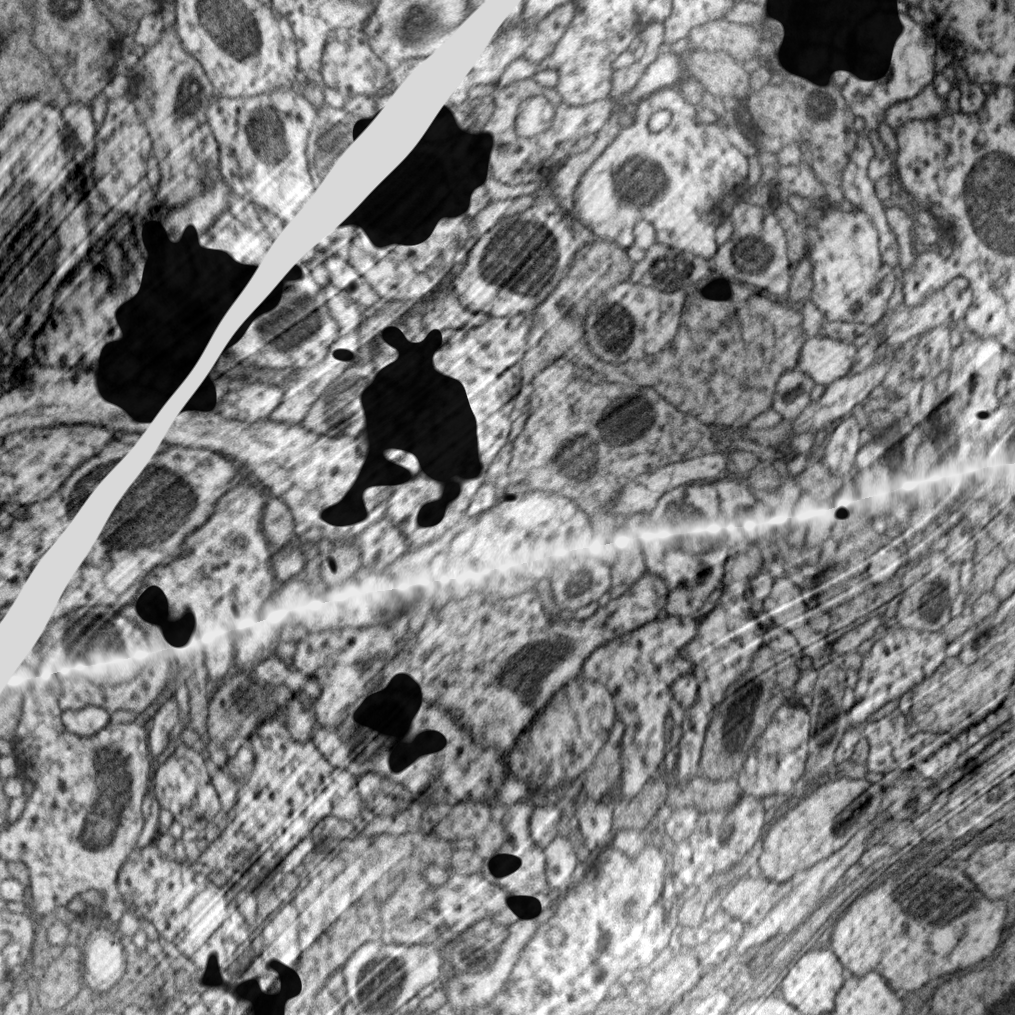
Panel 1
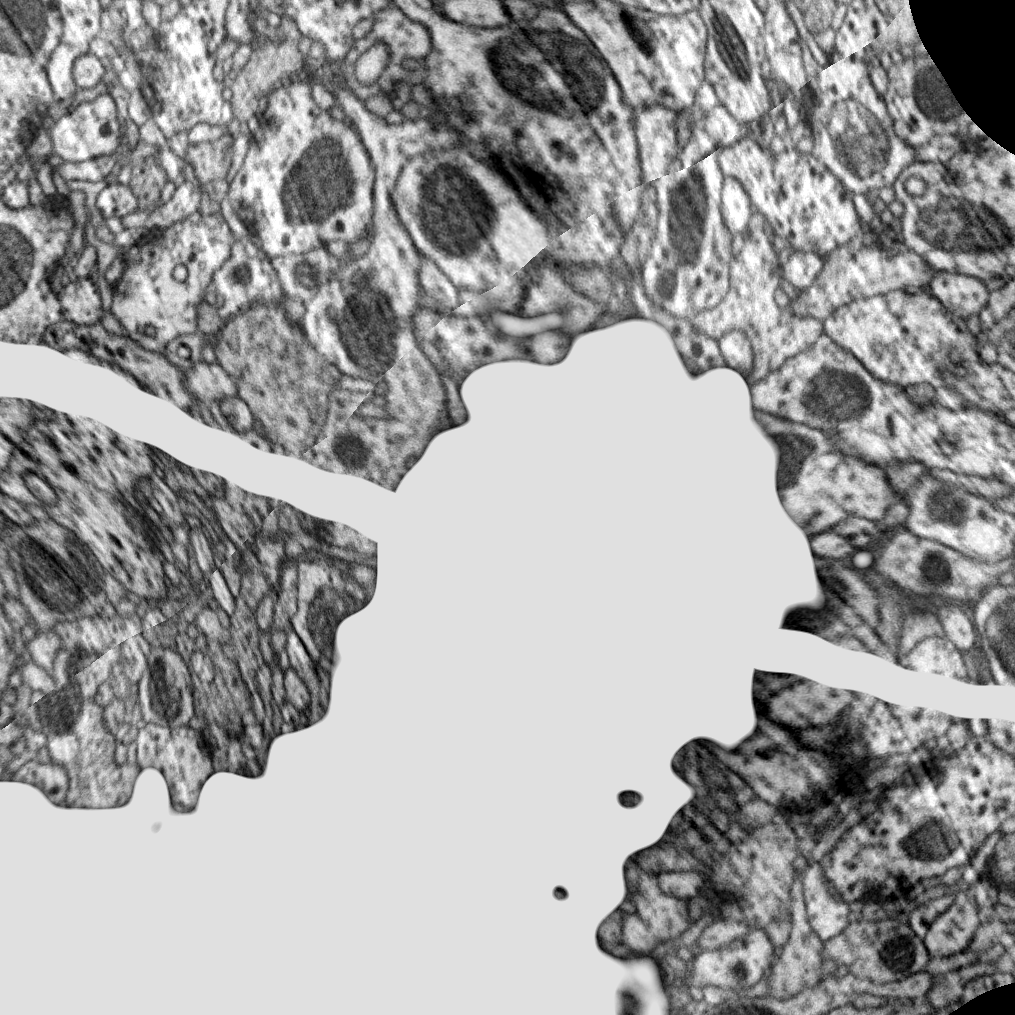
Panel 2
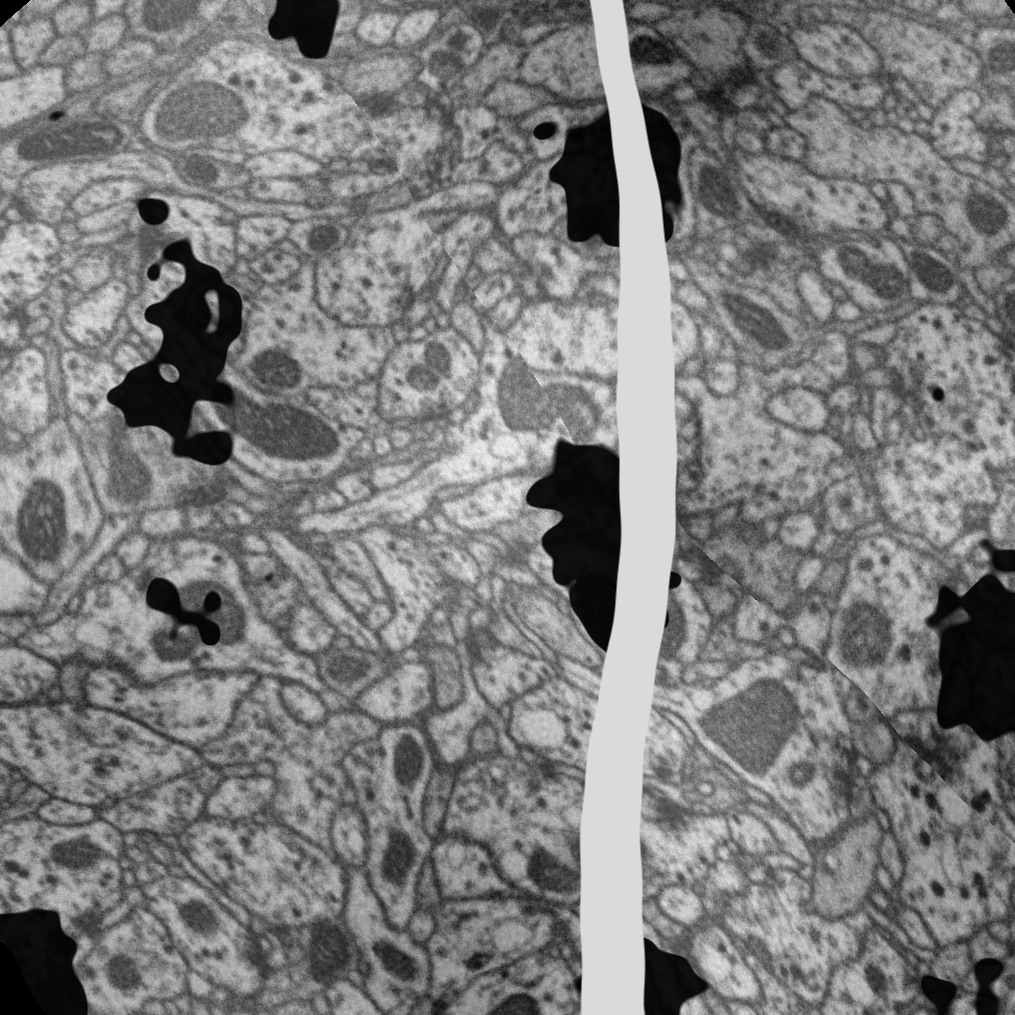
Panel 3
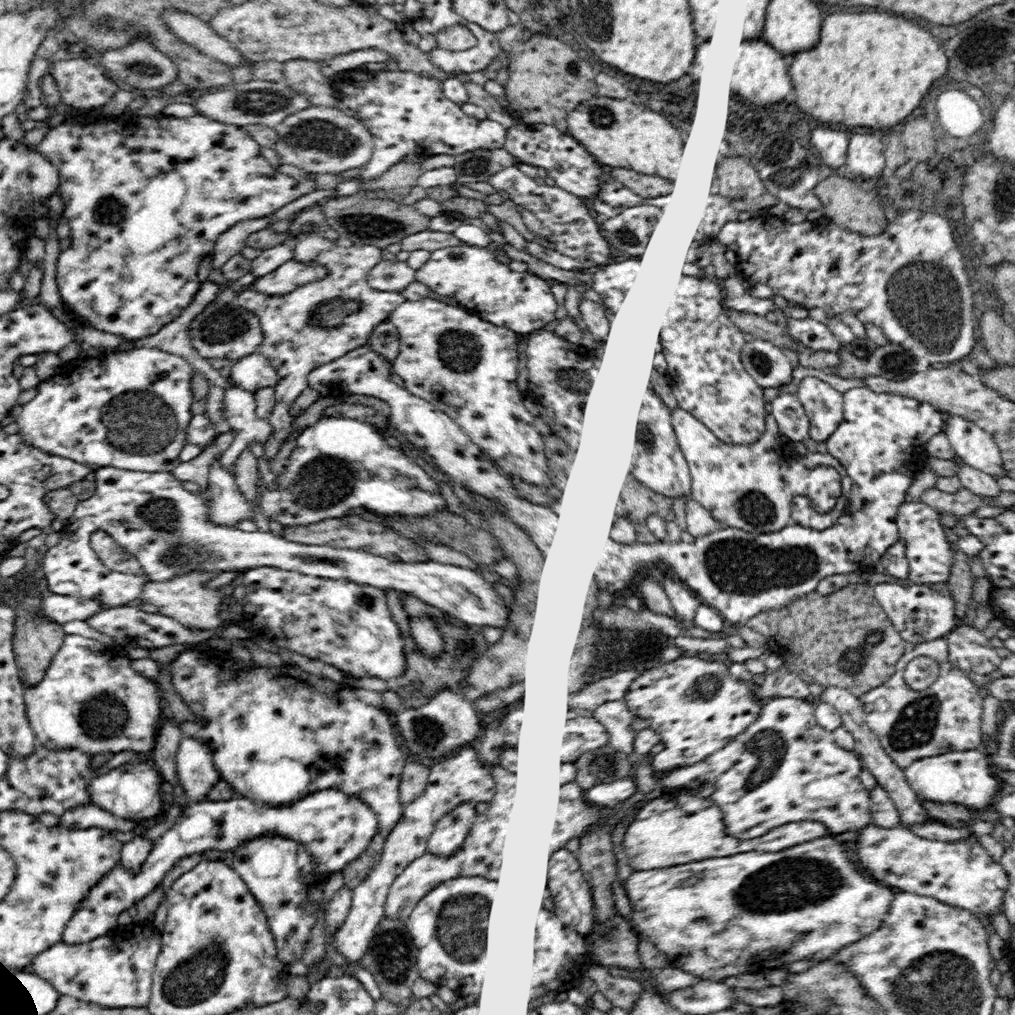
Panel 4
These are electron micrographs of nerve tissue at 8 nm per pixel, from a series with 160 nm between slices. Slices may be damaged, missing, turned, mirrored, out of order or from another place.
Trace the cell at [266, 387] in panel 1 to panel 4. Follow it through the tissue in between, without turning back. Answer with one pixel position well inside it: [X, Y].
[611, 793]

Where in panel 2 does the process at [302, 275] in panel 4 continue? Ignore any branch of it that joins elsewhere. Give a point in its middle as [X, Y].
[219, 586]

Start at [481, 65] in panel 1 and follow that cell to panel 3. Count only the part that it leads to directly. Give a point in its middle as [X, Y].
[719, 961]

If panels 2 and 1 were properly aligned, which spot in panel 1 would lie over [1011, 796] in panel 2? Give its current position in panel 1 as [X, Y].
[131, 899]

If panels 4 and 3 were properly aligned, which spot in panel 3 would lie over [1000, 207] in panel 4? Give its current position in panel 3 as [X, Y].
[169, 9]

